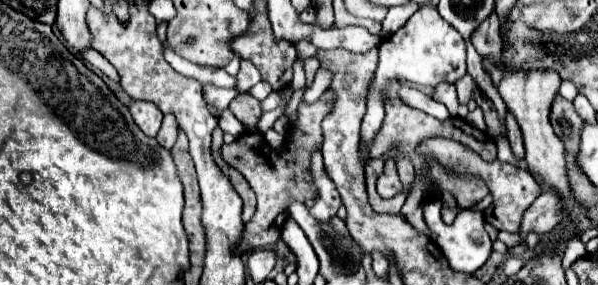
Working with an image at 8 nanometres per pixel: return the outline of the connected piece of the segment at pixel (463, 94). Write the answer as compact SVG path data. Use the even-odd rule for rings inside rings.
M465 75L463 79L459 79L455 83L455 87L457 87L457 99L459 99L459 103L461 105L467 105L469 99L471 99L471 91L475 87L475 81L471 79L471 75Z

